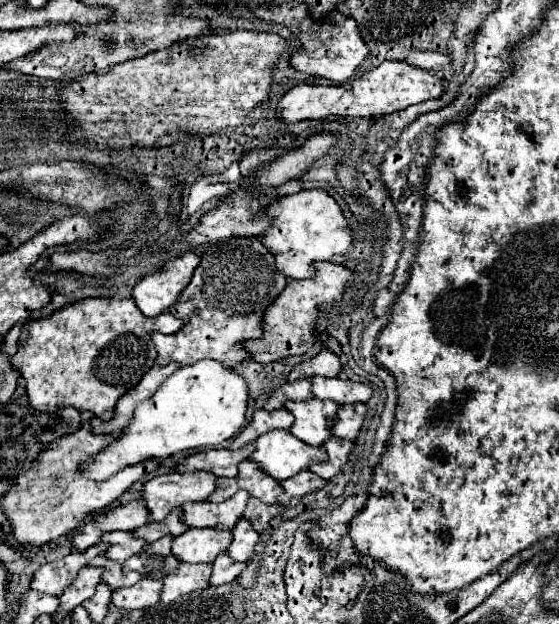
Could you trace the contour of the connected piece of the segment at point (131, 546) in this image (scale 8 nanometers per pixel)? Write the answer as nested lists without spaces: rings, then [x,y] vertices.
[[[106,532],[102,538],[102,542],[108,544],[106,550],[106,558],[116,560],[116,562],[124,562],[130,556],[138,554],[144,548],[144,540],[134,540],[134,536],[130,532]]]

